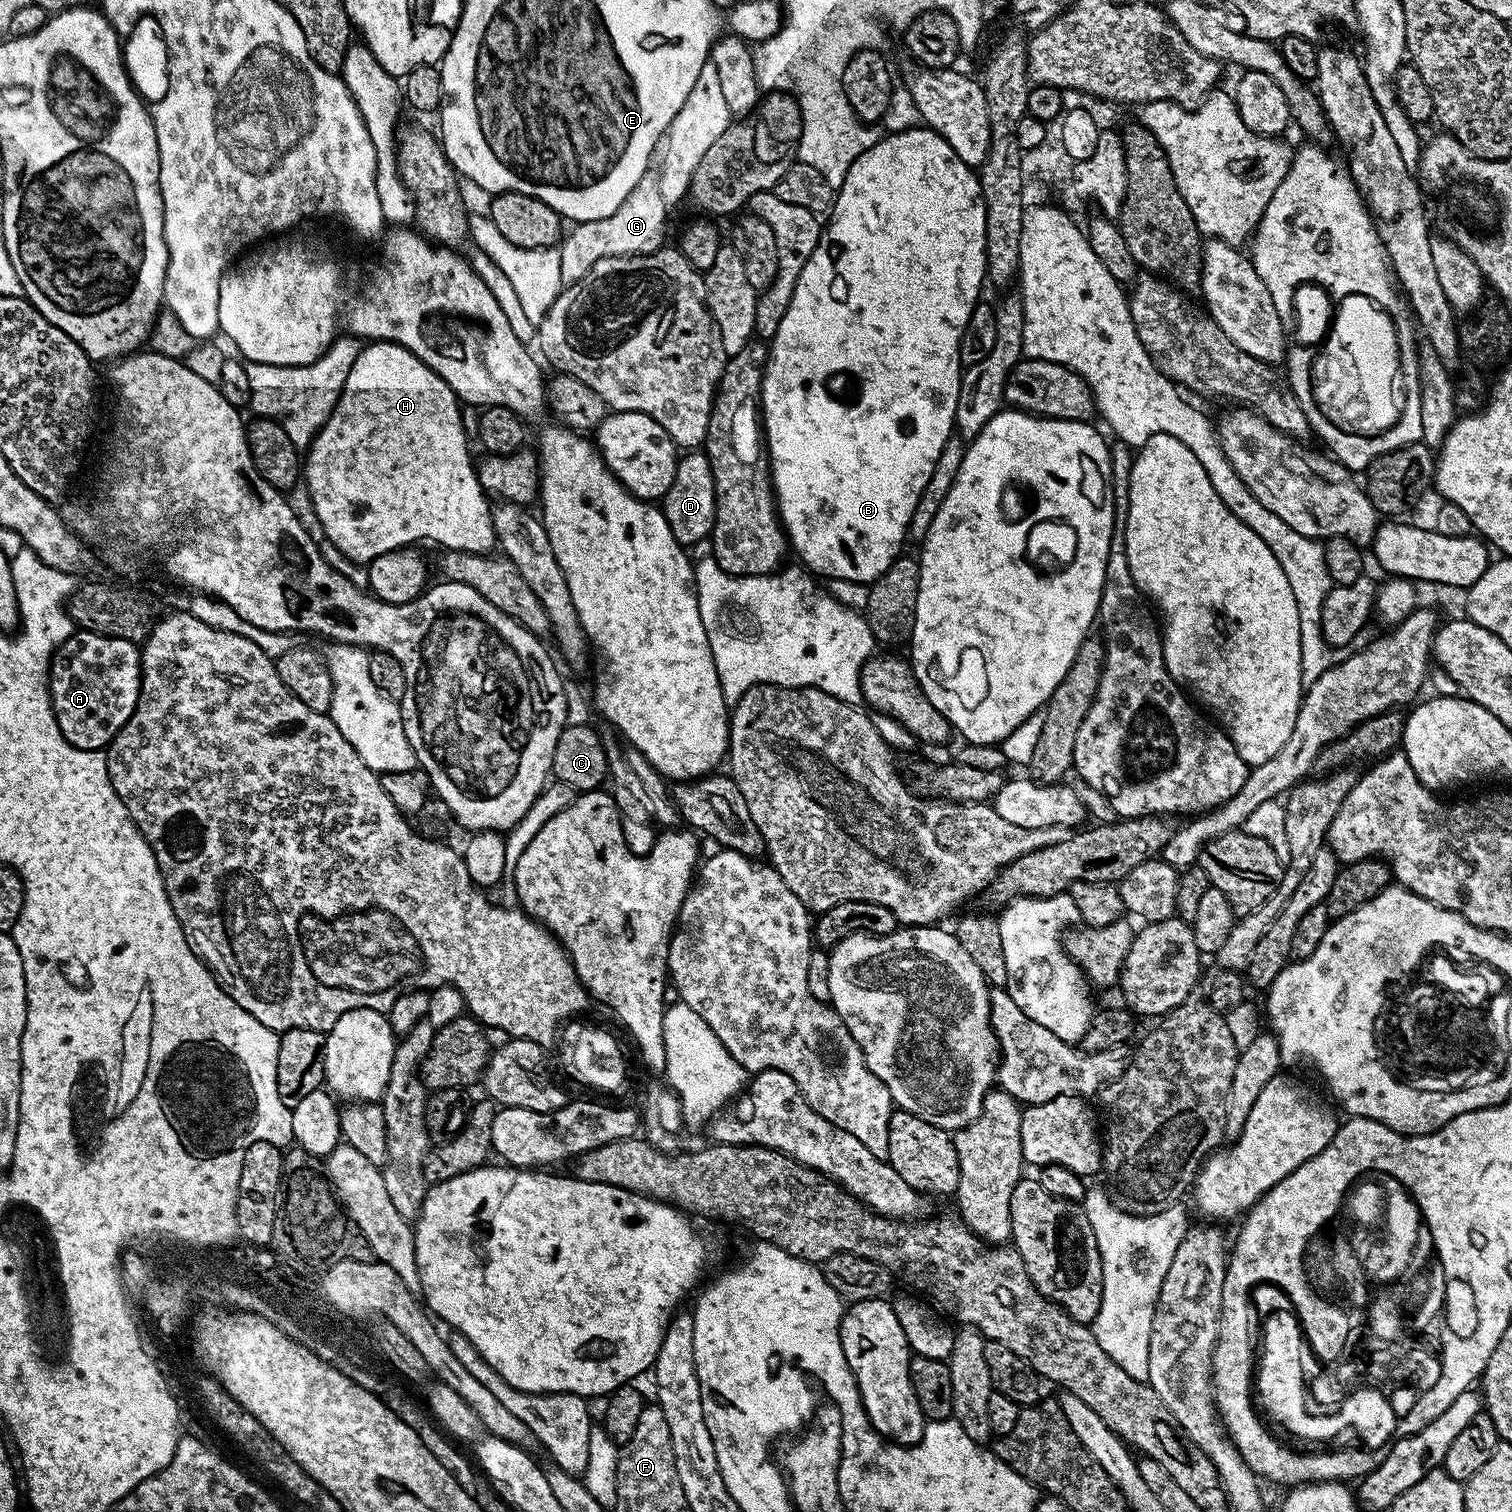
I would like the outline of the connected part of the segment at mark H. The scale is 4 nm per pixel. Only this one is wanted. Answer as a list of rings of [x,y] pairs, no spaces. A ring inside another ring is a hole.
[[[372,342],[369,343],[365,348],[358,354],[358,358],[354,362],[354,366],[350,370],[350,378],[346,378],[346,386],[342,390],[340,395],[340,401],[337,402],[336,408],[330,414],[330,418],[324,425],[320,428],[320,433],[318,433],[312,443],[308,445],[306,449],[306,459],[302,464],[302,480],[303,483],[308,483],[308,496],[312,499],[312,512],[316,515],[316,520],[320,523],[320,528],[322,531],[328,535],[328,540],[345,556],[348,560],[353,560],[356,564],[361,564],[361,566],[367,566],[372,563],[374,558],[378,558],[382,554],[387,552],[395,552],[398,548],[406,548],[415,545],[417,542],[415,540],[428,540],[432,539],[434,543],[441,544],[439,547],[444,550],[451,550],[454,552],[483,552],[485,554],[491,553],[493,551],[494,545],[497,543],[496,531],[492,525],[492,508],[490,507],[489,497],[486,495],[485,490],[482,485],[480,485],[480,477],[478,475],[477,465],[472,464],[472,456],[468,453],[468,436],[464,433],[464,420],[460,417],[460,408],[462,409],[461,401],[457,400],[456,396],[450,390],[450,386],[446,386],[446,382],[437,372],[427,368],[421,360],[419,360],[416,355],[410,350],[406,350],[400,344],[389,344],[387,342]]]

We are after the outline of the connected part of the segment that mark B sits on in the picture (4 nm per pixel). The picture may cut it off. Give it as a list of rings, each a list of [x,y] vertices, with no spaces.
[[[919,127],[908,128],[905,132],[896,132],[893,136],[885,135],[877,144],[870,146],[870,150],[863,152],[850,166],[842,186],[835,193],[834,203],[830,209],[830,215],[827,217],[829,220],[826,220],[826,227],[820,233],[818,246],[814,250],[814,254],[810,254],[810,262],[806,262],[806,266],[802,266],[802,274],[794,286],[794,298],[790,298],[790,310],[786,310],[786,318],[782,318],[782,326],[778,326],[778,330],[772,335],[768,364],[764,368],[764,381],[760,387],[759,407],[762,409],[762,432],[766,437],[766,460],[770,465],[772,486],[776,494],[776,507],[781,525],[786,533],[787,543],[790,545],[791,551],[793,548],[800,555],[801,561],[799,560],[799,563],[807,571],[820,578],[828,576],[829,581],[848,580],[851,584],[871,585],[872,581],[876,580],[901,555],[902,549],[900,547],[903,546],[904,540],[909,539],[908,527],[910,526],[910,518],[914,514],[914,506],[918,506],[918,498],[922,498],[922,490],[926,490],[926,482],[930,482],[930,474],[934,474],[934,466],[938,462],[938,454],[942,454],[942,446],[946,446],[946,442],[954,434],[956,422],[954,410],[958,406],[958,390],[960,389],[962,371],[960,339],[974,306],[981,299],[980,287],[985,287],[986,284],[988,271],[988,263],[986,262],[986,206],[980,199],[979,175],[970,165],[958,158],[958,154],[951,148],[950,143],[946,142],[946,138],[940,136],[930,127]]]

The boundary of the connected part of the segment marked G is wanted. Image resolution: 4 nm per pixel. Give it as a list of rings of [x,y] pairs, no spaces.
[[[649,170],[644,177],[626,194],[626,202],[610,214],[610,218],[582,220],[575,225],[572,233],[561,239],[558,247],[562,254],[562,282],[565,286],[580,280],[602,258],[615,256],[641,256],[647,252],[657,252],[665,247],[664,227],[668,224],[670,205],[662,198],[660,173]]]

